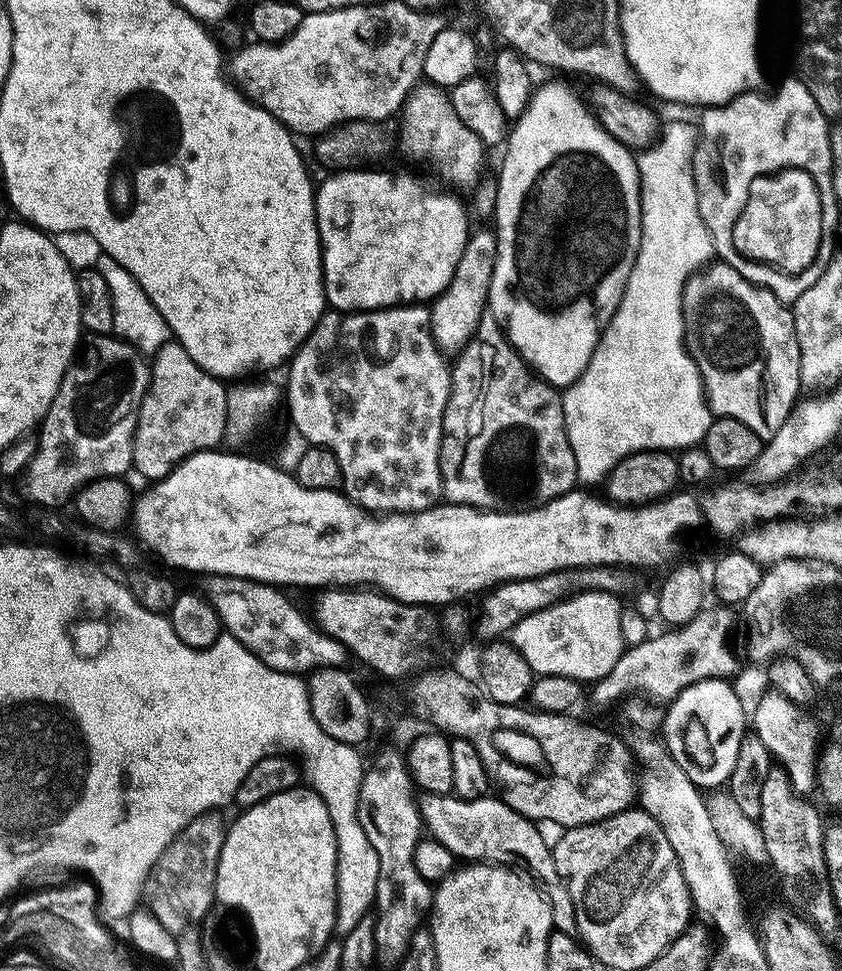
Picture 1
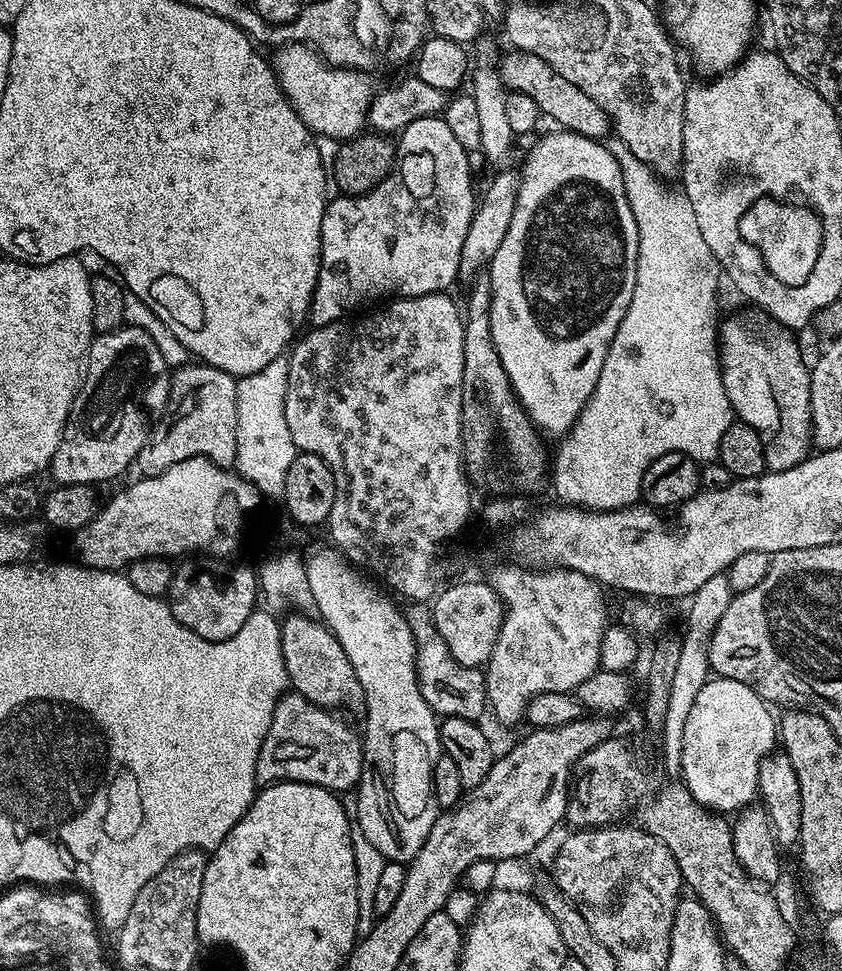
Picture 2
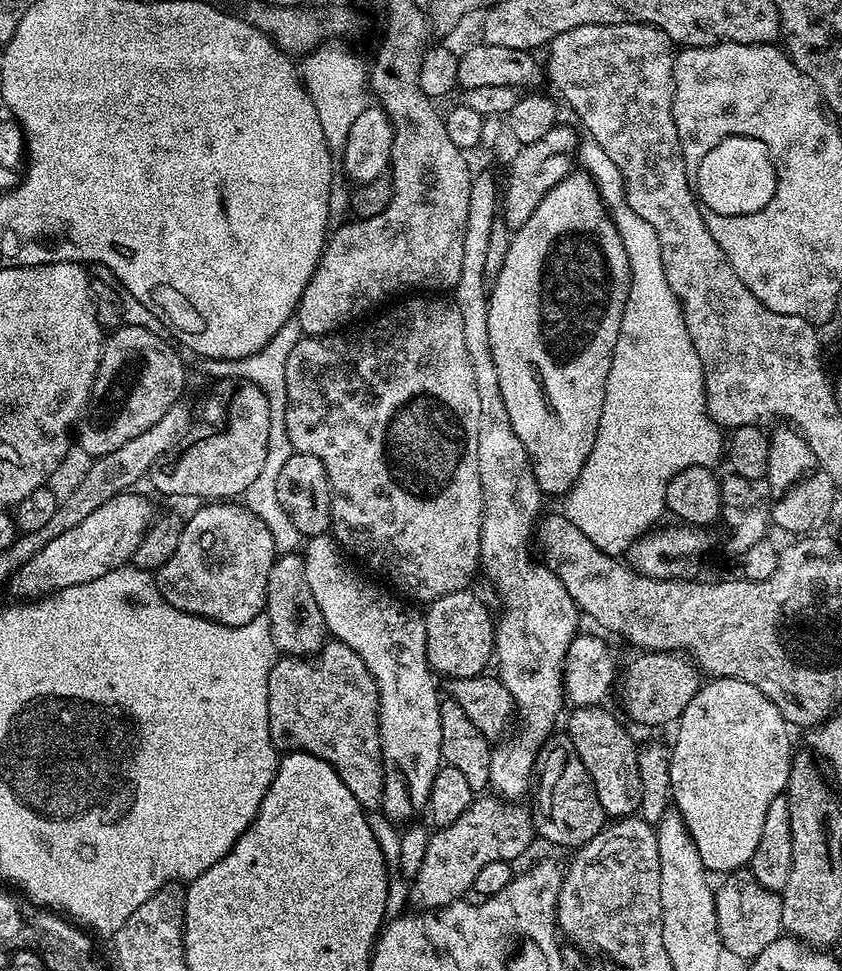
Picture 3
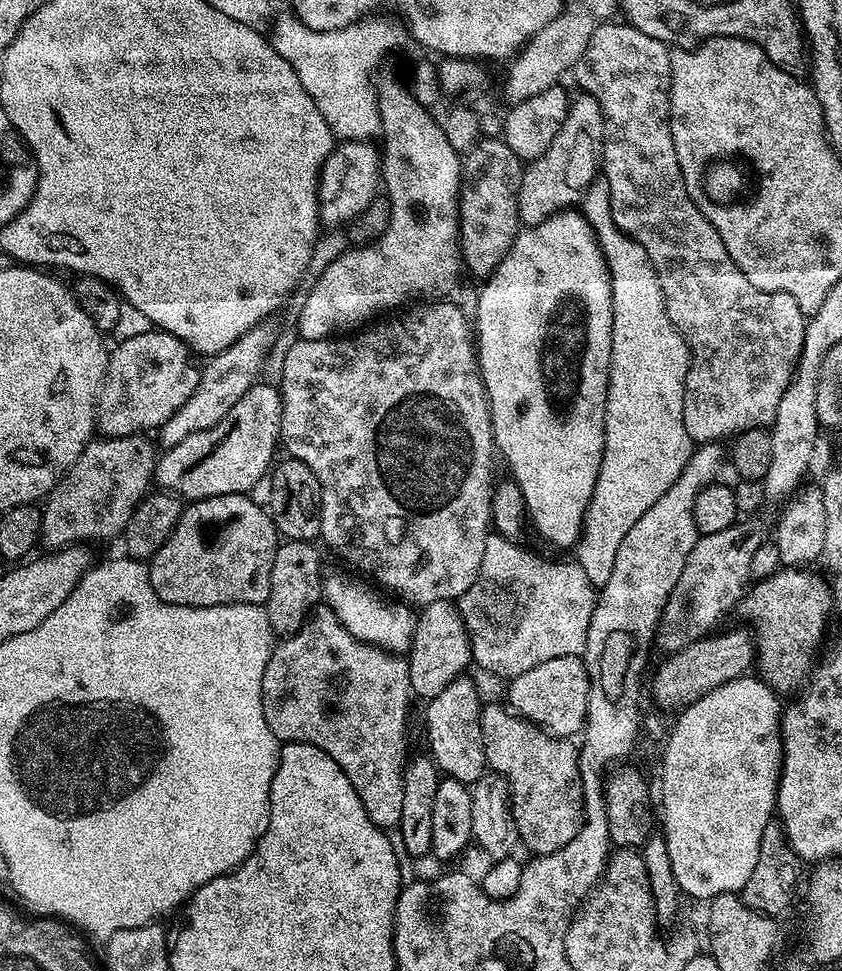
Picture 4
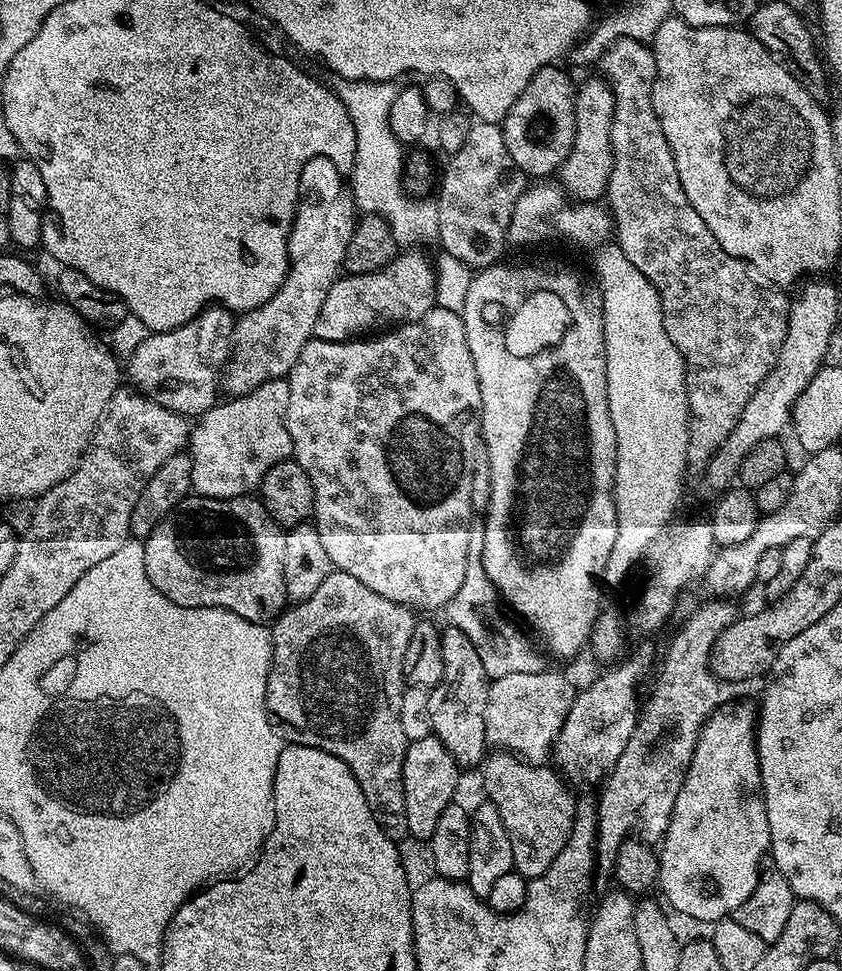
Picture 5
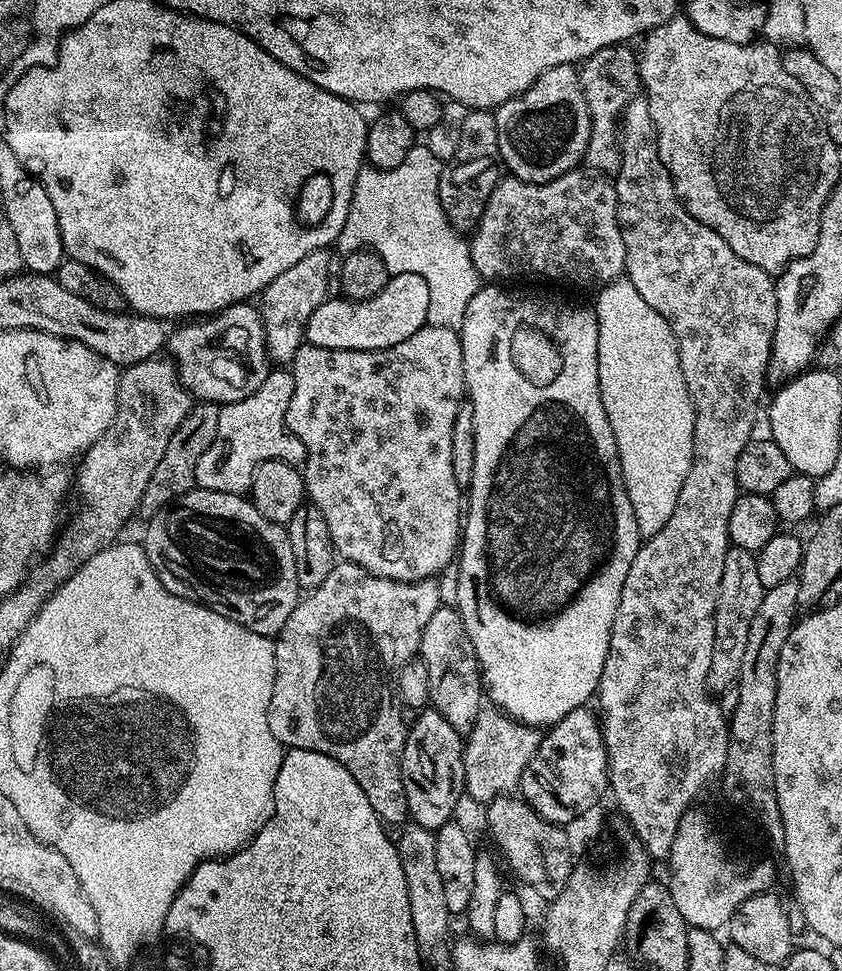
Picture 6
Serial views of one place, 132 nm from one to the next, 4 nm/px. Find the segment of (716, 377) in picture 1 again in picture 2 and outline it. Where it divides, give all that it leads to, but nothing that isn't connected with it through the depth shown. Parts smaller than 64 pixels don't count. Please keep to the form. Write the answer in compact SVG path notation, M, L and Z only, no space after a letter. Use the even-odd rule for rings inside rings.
M755 314L756 316L736 316L728 325L725 326L724 332L718 336L718 355L720 357L720 373L722 374L722 382L726 386L726 398L730 398L732 410L735 419L742 424L749 424L758 434L758 438L762 438L762 446L764 447L764 467L769 472L777 472L778 470L790 470L790 466L798 466L810 454L810 441L812 439L812 411L810 410L810 368L806 363L804 365L804 356L800 353L800 344L795 340L793 329L785 328L784 325L778 323L767 314Z

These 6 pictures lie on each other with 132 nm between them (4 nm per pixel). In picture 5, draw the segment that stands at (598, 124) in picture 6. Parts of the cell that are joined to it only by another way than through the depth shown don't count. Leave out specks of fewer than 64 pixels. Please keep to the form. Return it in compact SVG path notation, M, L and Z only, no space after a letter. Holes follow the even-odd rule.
M599 75L579 81L576 89L576 129L568 157L560 163L558 184L573 201L596 202L608 191L612 173L612 119L614 96L610 86Z

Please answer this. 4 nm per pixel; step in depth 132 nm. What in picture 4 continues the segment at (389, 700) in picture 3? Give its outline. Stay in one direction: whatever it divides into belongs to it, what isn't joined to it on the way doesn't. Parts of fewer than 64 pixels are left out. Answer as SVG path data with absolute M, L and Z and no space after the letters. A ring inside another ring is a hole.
M325 575L323 577L322 596L327 607L334 610L334 614L340 619L342 626L346 626L346 630L350 630L350 634L354 634L354 638L358 638L362 643L384 648L387 652L407 653L412 646L417 613L407 603L396 598L389 598L383 591L373 587L371 583L365 582L355 575L352 576Z

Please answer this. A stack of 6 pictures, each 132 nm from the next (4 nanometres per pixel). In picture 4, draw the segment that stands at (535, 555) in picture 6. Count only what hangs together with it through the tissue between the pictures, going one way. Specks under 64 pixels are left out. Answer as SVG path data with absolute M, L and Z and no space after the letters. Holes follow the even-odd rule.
M565 210L552 216L533 228L525 227L514 238L506 258L483 281L484 289L479 289L476 297L474 317L474 343L478 353L480 377L484 380L484 390L488 394L488 406L492 409L492 439L497 453L504 455L510 476L521 488L525 500L526 520L548 544L556 548L571 549L584 531L584 516L588 513L590 498L598 482L598 470L602 466L604 453L604 419L608 401L608 371L612 369L612 279L608 273L608 263L592 227L583 211Z

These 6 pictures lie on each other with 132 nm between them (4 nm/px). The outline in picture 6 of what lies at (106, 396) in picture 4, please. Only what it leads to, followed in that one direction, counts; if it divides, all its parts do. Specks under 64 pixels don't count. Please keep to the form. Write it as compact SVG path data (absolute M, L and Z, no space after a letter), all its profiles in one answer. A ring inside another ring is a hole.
M241 302L231 304L218 313L195 322L184 322L169 336L167 351L172 351L176 372L180 375L180 383L184 385L189 396L200 402L226 405L246 398L266 379L270 371L268 343L264 337L264 324L260 320L260 310L255 303Z

